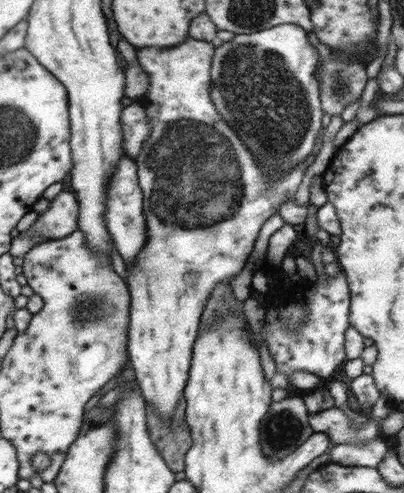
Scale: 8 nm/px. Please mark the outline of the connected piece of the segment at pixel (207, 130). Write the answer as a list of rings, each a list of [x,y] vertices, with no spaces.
[[[189,37],[175,47],[136,51],[136,60],[150,77],[148,93],[136,102],[146,108],[152,131],[136,159],[138,181],[144,194],[148,241],[136,263],[126,266],[130,295],[128,354],[143,398],[151,407],[156,407],[158,417],[170,419],[190,377],[192,349],[206,300],[220,281],[242,271],[260,227],[266,225],[266,220],[274,213],[279,213],[282,203],[294,200],[308,164],[302,160],[284,172],[284,179],[280,174],[278,180],[272,182],[255,157],[250,157],[250,151],[220,117],[212,102],[211,70],[216,48],[210,43]]]

